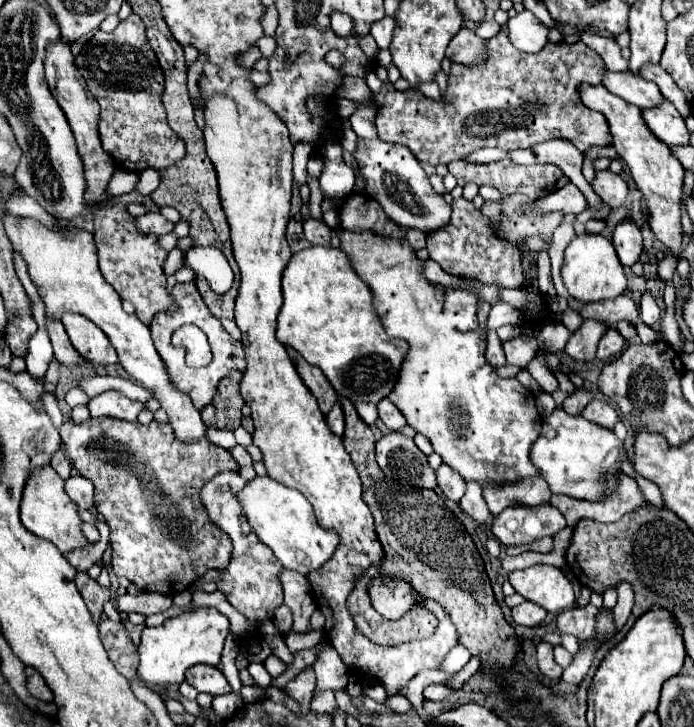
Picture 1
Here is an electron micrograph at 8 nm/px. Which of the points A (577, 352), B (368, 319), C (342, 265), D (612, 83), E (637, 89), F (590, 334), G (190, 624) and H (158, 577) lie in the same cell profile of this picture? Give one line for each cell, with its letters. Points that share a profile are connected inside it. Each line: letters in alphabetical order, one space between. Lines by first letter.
A F
B C
D E
G
H

